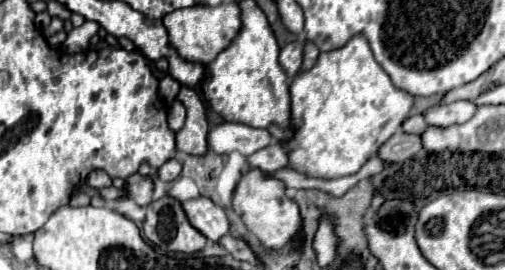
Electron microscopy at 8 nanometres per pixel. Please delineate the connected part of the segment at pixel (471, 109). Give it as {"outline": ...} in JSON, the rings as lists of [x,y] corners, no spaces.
{"outline":[[[455,101],[455,103],[433,103],[423,111],[423,117],[427,125],[437,125],[437,127],[449,127],[453,123],[465,123],[467,119],[473,117],[477,111],[477,105],[471,101]]]}

